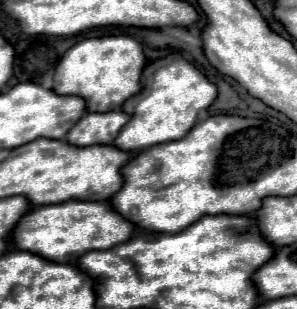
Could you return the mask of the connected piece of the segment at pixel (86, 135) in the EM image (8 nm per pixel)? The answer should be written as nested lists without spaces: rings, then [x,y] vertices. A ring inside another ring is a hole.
[[[112,110],[104,114],[84,114],[66,134],[66,142],[78,148],[94,144],[112,144],[120,128],[128,122],[128,114],[122,110]]]

